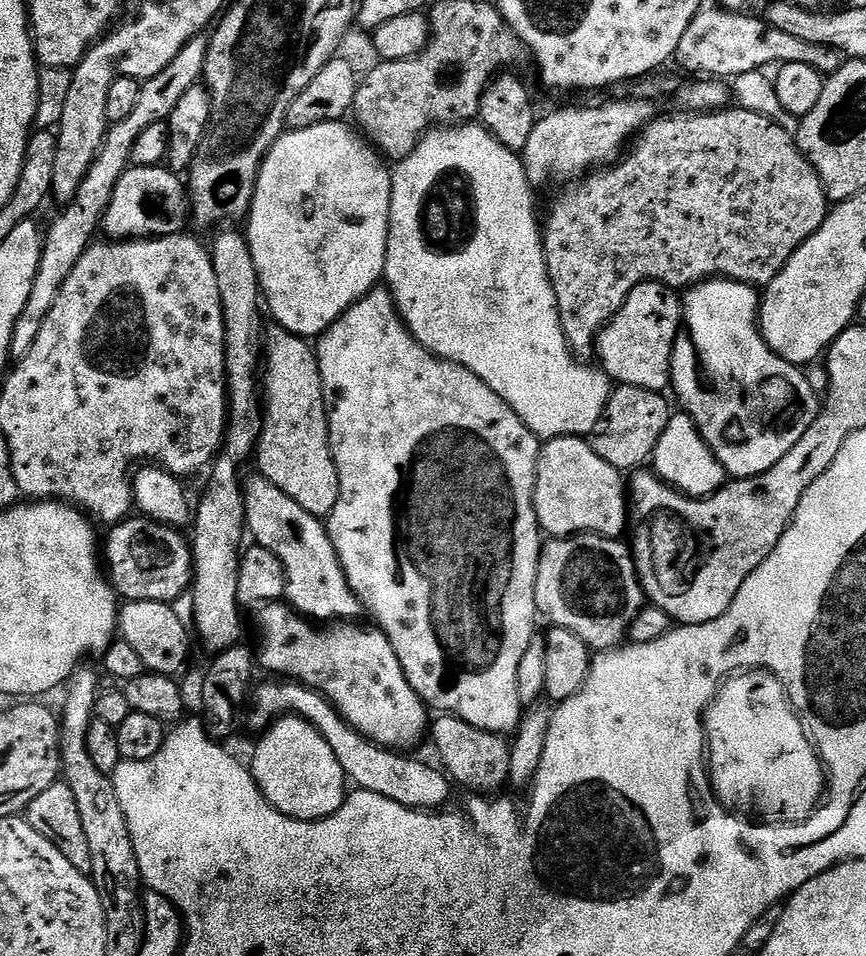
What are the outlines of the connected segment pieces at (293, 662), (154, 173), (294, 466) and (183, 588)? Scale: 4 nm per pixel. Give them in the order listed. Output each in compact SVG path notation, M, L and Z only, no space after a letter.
M273 602L263 605L259 609L260 615L260 652L258 648L258 664L265 668L268 672L273 672L273 677L287 678L289 681L297 684L305 684L307 688L314 689L319 692L321 696L325 696L333 706L336 708L338 715L345 720L348 725L354 730L358 730L358 734L362 734L367 740L373 740L375 744L381 744L384 748L391 748L393 750L412 750L412 747L419 742L420 739L425 739L426 733L430 728L430 712L426 707L420 695L415 692L410 686L410 682L406 678L406 674L402 670L402 662L398 662L398 654L394 654L394 646L390 646L390 638L387 634L380 631L379 627L371 626L372 628L362 628L359 624L338 624L333 628L335 630L328 630L326 626L317 626L313 621L303 617L291 604L287 602Z
M130 166L114 186L114 198L104 211L102 232L112 242L174 236L185 231L184 223L189 220L188 194L177 173L167 166Z
M272 326L266 332L266 355L262 360L262 415L264 425L254 453L254 464L260 467L257 468L259 475L274 482L282 494L294 498L294 502L298 502L298 506L311 516L328 517L338 502L340 479L330 446L328 408L324 404L324 387L316 349L305 337L296 336L279 326Z
M136 514L111 525L109 532L112 533L108 541L102 544L102 560L117 597L128 602L141 600L175 605L176 599L191 589L194 579L192 546L189 537L181 529Z

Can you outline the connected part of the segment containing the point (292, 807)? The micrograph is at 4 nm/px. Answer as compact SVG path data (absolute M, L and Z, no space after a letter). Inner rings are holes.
M282 716L268 725L250 759L250 771L260 792L292 820L321 820L344 805L346 777L342 762L334 758L330 742L301 716Z

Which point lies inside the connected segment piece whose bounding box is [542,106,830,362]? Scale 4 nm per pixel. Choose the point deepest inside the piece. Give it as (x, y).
(727, 194)

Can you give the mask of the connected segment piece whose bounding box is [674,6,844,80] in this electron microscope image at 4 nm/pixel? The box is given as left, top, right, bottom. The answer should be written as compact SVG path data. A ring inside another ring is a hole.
M718 6L701 9L687 27L679 42L674 60L690 74L701 74L719 80L732 80L744 72L768 68L774 63L807 64L823 76L837 72L843 64L843 53L828 44L808 43L792 34L774 30L765 19L745 13L729 12Z

